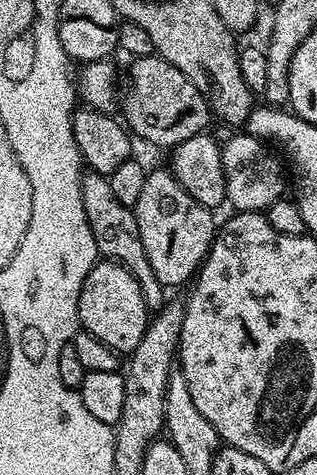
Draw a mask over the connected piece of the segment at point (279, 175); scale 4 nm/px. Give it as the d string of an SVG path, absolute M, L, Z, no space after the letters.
M245 132L234 134L236 135L226 142L224 140L221 145L221 164L224 167L227 205L231 205L230 208L239 213L264 212L276 199L285 195L285 167L281 159L278 160L270 152L271 147L263 143L261 139Z

